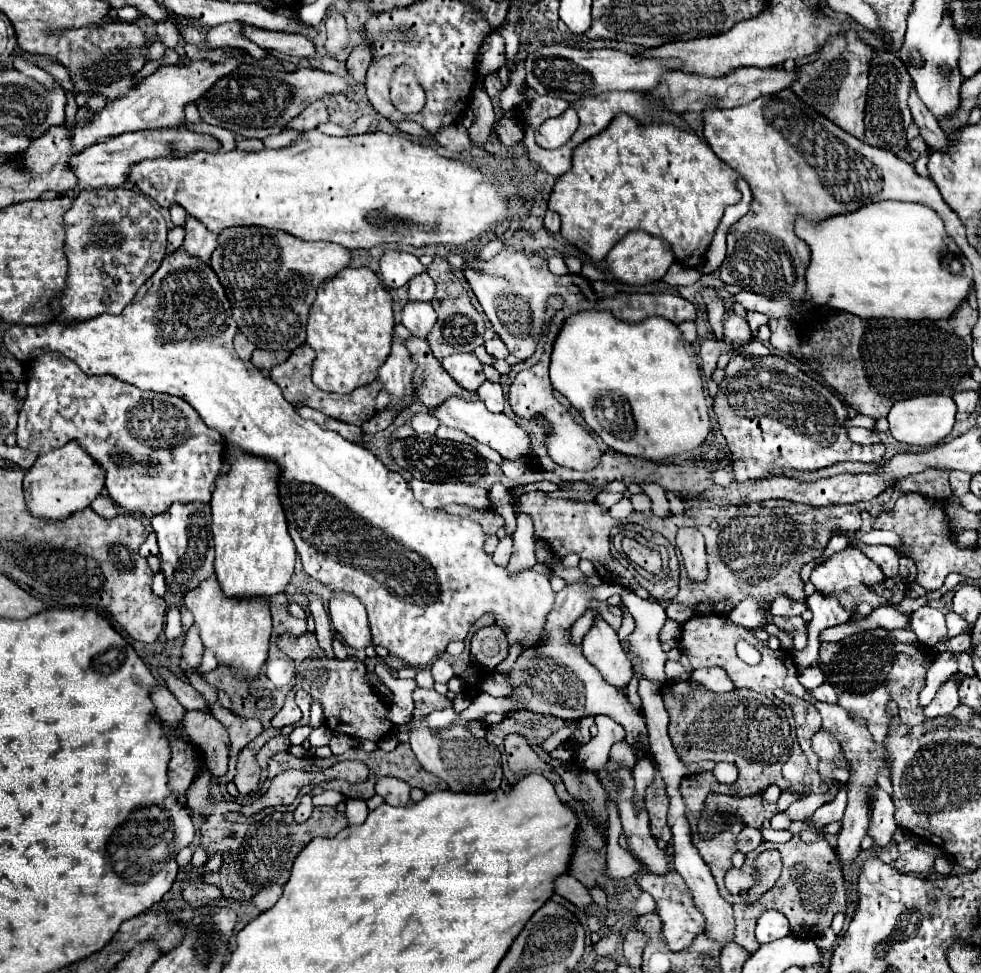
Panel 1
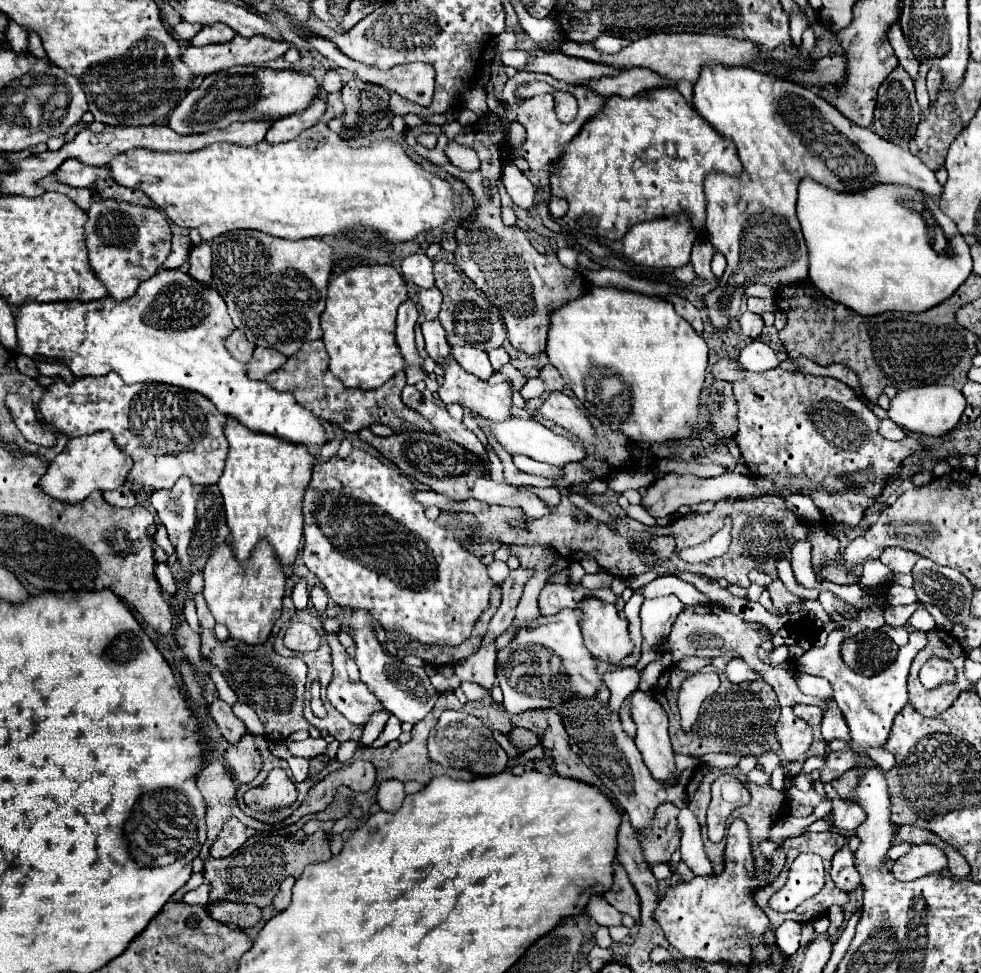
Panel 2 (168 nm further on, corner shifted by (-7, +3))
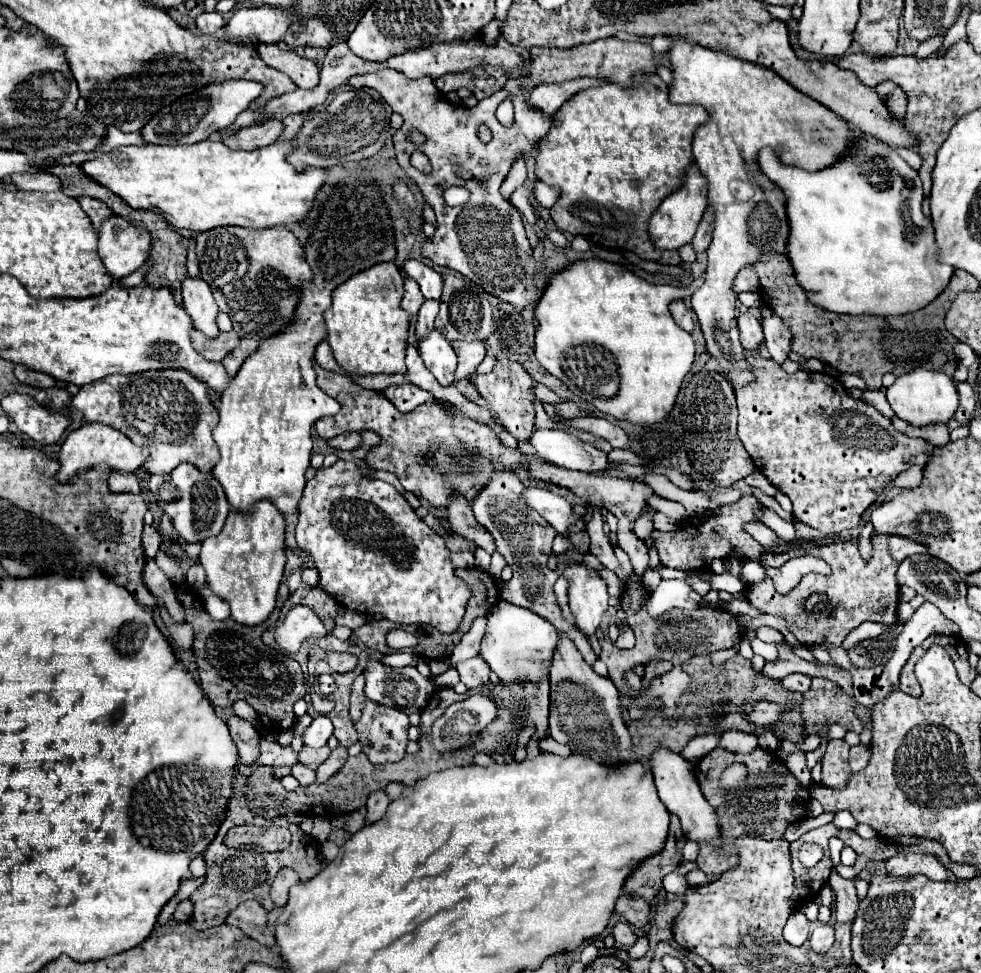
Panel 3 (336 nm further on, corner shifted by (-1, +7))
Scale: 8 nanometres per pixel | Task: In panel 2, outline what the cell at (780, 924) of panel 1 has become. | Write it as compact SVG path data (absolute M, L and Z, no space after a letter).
M785 920L775 930L775 936L777 936L777 946L787 956L793 956L793 954L797 954L799 944L801 944L801 924L799 922L793 922L793 920Z

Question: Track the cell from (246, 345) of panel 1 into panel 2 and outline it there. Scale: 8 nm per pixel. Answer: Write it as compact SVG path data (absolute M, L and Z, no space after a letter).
M235 330L233 334L229 334L229 336L225 338L225 348L231 352L231 356L233 356L235 360L239 360L239 362L243 362L243 364L247 364L247 362L251 360L253 350L255 350L255 346L253 346L239 330Z

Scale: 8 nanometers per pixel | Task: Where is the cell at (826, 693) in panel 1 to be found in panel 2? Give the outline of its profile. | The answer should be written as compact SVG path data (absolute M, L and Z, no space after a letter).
M797 674L797 686L803 694L809 694L809 696L817 696L817 698L831 696L831 684L827 684L827 680L817 676Z

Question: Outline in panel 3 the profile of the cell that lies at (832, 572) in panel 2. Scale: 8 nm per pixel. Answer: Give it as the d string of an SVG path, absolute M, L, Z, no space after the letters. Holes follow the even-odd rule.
M873 532L873 536L871 536L873 558L869 562L865 562L859 556L855 542L827 544L827 546L815 546L815 548L791 548L789 552L781 552L781 554L765 552L763 564L767 564L767 566L777 568L777 566L783 566L791 558L807 554L807 556L825 560L831 566L831 574L829 576L807 574L807 576L803 576L799 586L793 588L789 594L779 594L773 588L773 580L769 576L765 576L765 580L761 584L749 586L745 590L747 598L749 598L751 606L755 606L757 610L781 616L801 644L819 644L819 642L827 640L831 644L841 646L845 636L865 620L893 624L897 620L897 602L899 602L899 584L895 580L895 572L897 572L899 564L891 558L891 554L887 550L887 538L889 536L885 536L885 534ZM809 594L825 594L829 598L825 602L825 608L831 610L829 620L827 620L827 616L815 618L813 614L805 614L805 600L809 598Z

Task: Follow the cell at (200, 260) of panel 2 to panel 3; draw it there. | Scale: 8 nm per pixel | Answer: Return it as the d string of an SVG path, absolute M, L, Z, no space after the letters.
M187 276L183 280L181 294L183 294L183 306L189 312L195 328L201 330L205 336L215 338L219 334L217 324L215 324L215 316L219 308L213 300L211 288L201 278Z

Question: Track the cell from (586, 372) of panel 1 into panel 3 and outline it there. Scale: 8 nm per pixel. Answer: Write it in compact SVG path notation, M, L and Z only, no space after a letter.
M587 260L587 262L575 262L571 266L567 266L561 274L553 276L541 296L541 300L535 306L535 356L539 360L539 364L551 372L553 376L557 376L575 396L579 396L581 400L585 400L587 404L595 406L599 412L613 416L615 420L625 420L631 424L657 424L661 420L665 420L677 400L677 394L681 390L681 384L685 380L685 376L689 374L693 360L695 360L695 342L691 338L689 332L685 332L681 326L677 326L677 322L673 320L673 316L669 316L669 302L675 298L685 298L691 296L699 286L685 286L685 288L677 288L677 286L661 286L661 284L649 284L647 280L631 274L629 270L621 268L619 264L611 264L611 262L601 262L601 260Z

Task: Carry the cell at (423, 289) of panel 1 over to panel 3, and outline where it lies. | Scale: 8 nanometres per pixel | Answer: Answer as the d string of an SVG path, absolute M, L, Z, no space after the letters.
M425 300L423 306L419 308L419 314L417 314L417 340L427 336L431 330L433 330L433 320L439 312L439 300Z

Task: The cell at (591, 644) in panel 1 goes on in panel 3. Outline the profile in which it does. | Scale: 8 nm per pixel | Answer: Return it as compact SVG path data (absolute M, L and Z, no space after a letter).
M569 564L563 574L569 578L569 608L575 624L585 638L591 638L607 612L607 586L595 570L583 564Z

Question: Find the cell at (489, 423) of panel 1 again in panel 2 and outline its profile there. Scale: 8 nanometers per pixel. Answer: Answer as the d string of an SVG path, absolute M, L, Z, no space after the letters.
M511 418L503 424L493 424L493 432L501 446L511 454L525 454L537 462L547 462L553 466L565 466L569 462L581 462L585 460L585 448L579 442L573 442L565 436L559 436L551 432L547 426L539 424L537 420L523 420L523 418Z

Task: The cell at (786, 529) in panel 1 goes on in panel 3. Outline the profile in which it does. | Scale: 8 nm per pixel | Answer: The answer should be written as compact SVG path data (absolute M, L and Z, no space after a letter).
M741 496L733 504L723 504L719 512L707 516L707 518L689 518L681 524L679 530L673 532L659 532L653 530L651 538L655 542L655 548L659 550L661 564L679 568L679 570L695 570L695 572L707 572L711 568L713 558L725 560L727 556L735 556L737 560L755 560L761 564L761 546L759 542L745 532L747 522L757 522L757 510L765 510L755 496Z

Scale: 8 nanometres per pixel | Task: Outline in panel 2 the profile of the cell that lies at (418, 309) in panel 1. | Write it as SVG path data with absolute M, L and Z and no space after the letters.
M439 320L423 322L421 330L423 330L423 336L425 336L425 350L435 360L435 364L439 366L439 364L447 362L451 358L451 346L447 344L445 330L439 324Z

